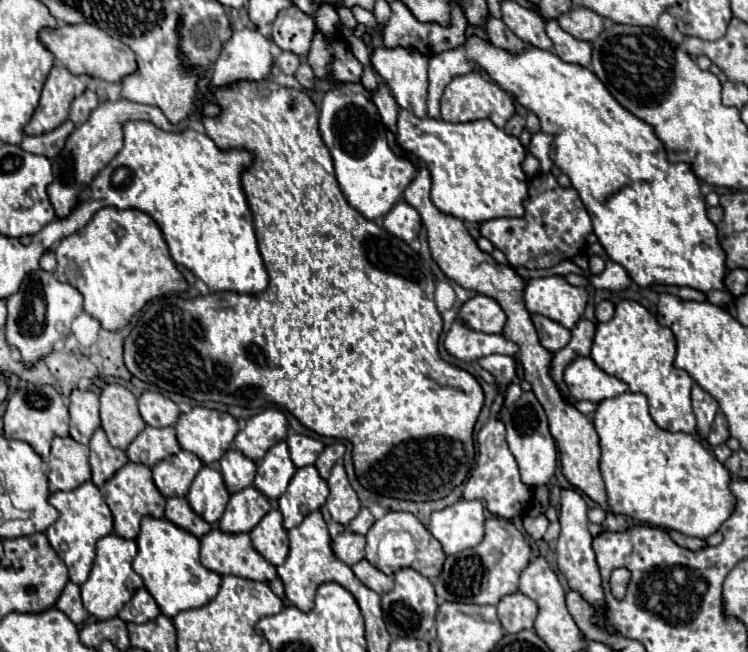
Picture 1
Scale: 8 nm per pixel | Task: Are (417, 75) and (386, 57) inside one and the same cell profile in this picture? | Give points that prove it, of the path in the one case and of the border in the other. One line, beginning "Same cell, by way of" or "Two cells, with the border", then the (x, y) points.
Same cell, by way of (416, 70)

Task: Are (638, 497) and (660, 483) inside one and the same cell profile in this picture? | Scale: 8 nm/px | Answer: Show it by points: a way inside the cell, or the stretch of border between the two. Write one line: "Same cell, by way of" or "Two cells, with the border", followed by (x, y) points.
Same cell, by way of (647, 485)

